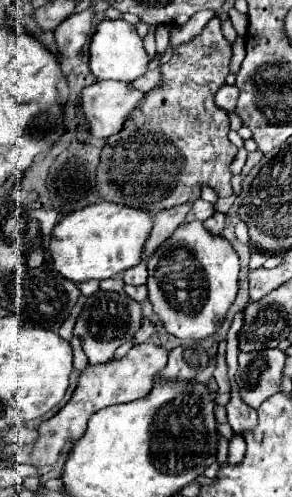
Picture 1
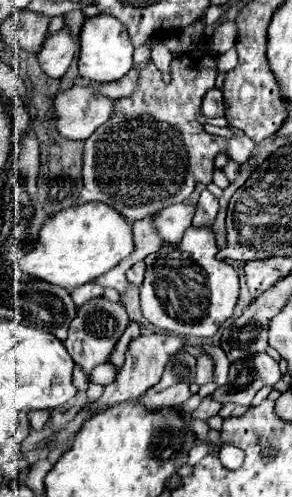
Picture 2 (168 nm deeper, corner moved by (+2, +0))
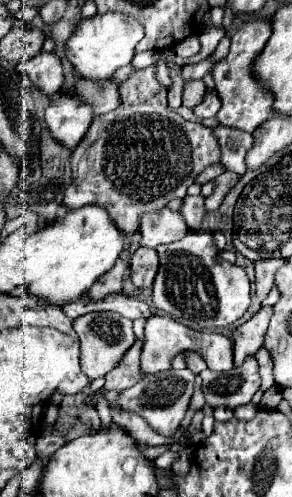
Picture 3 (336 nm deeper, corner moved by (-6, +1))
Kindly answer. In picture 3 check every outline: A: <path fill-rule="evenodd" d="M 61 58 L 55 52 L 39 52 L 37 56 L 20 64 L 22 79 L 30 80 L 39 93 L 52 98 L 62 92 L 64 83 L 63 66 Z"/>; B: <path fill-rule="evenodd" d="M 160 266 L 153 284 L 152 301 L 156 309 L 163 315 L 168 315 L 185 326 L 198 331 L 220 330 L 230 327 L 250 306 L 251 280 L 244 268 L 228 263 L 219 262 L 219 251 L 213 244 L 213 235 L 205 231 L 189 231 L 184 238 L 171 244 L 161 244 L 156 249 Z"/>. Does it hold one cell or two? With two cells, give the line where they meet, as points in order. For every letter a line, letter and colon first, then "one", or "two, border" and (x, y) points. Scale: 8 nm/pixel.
A: one
B: one

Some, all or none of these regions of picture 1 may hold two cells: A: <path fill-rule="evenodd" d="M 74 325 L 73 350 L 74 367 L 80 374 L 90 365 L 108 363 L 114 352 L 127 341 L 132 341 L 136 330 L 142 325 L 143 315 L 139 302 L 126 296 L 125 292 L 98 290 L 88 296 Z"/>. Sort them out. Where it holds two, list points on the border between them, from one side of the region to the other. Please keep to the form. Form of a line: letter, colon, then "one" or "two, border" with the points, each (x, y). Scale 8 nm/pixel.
A: two, border (75, 335), (80, 342), (82, 352), (88, 363)

